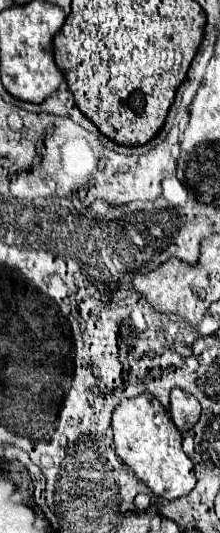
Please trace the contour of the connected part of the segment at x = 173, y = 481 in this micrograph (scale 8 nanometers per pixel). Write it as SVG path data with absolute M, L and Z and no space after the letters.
M150 393L132 399L122 399L112 413L112 439L118 457L132 473L148 485L148 489L164 499L178 499L188 495L194 485L194 467L190 457L182 451L182 435L162 403Z

